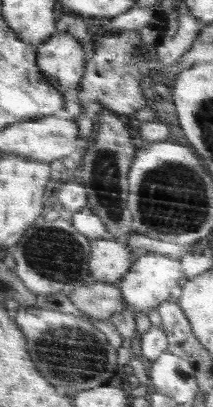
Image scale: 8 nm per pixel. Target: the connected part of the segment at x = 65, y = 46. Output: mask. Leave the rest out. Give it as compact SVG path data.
M58 32L38 50L38 63L64 93L79 91L88 63L84 44L73 34Z

